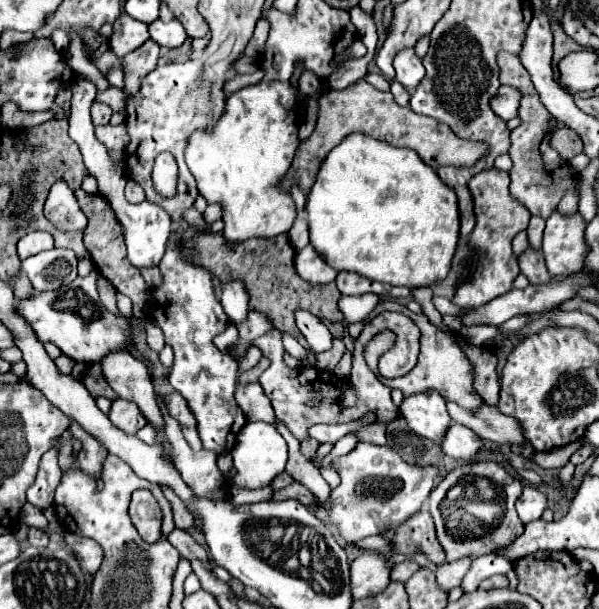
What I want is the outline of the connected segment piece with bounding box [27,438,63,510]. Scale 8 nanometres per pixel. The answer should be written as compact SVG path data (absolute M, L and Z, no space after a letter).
M61 438L53 440L53 448L45 452L45 456L41 456L35 484L27 490L27 502L37 506L39 510L47 510L53 506L53 492L61 478L61 468L59 468L61 446L63 446Z

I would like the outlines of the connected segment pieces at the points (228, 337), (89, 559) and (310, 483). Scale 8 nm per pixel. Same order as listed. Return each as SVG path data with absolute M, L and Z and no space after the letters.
M229 324L217 338L215 338L215 346L221 350L221 352L227 352L227 348L231 344L237 342L237 328L233 324Z
M63 534L63 540L67 544L67 548L75 554L75 558L79 560L79 566L89 572L89 574L95 574L101 560L103 560L103 550L101 546L91 540L91 538L83 538L79 534Z
M279 424L277 428L281 432L281 436L287 440L287 446L289 446L289 462L287 462L287 472L297 480L297 482L303 482L319 500L319 504L327 504L329 502L329 496L331 496L331 488L329 484L323 480L321 472L311 464L309 458L305 458L301 454L301 446L299 446L299 440L293 438L293 434L285 428L285 424Z

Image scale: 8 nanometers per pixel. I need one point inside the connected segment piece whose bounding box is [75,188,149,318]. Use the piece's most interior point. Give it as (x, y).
(106, 244)

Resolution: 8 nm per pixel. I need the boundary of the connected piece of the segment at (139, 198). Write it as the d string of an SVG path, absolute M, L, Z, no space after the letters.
M129 179L125 187L125 197L130 203L139 204L145 200L145 193L137 182Z

